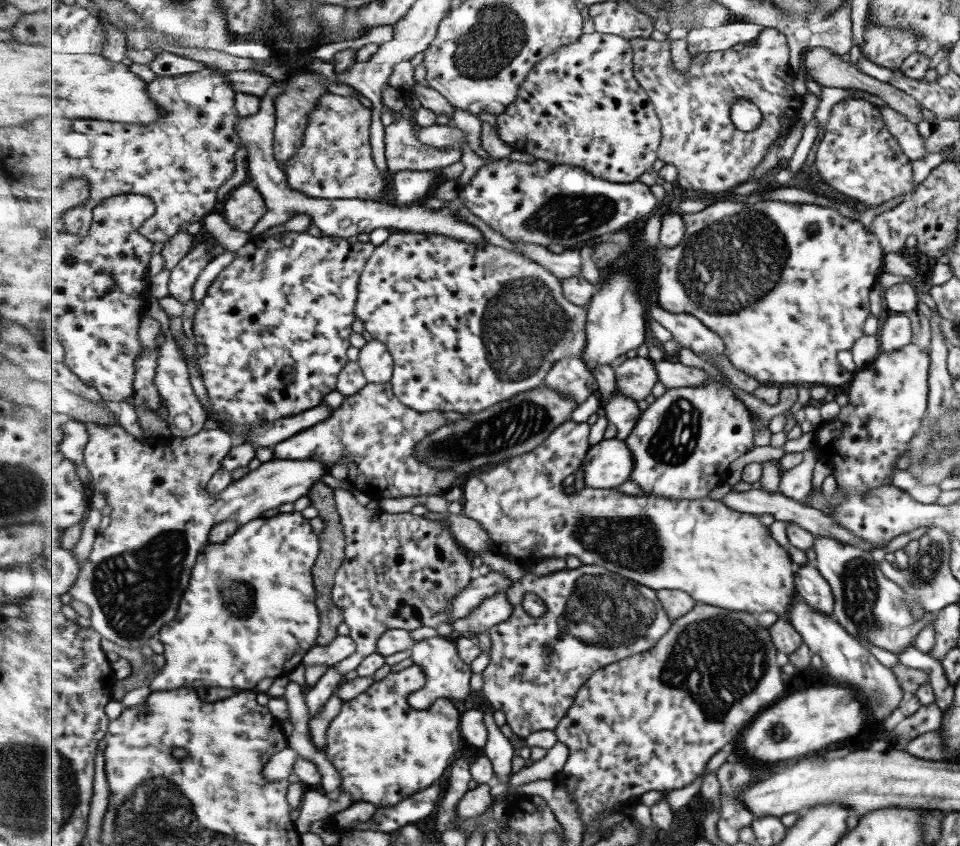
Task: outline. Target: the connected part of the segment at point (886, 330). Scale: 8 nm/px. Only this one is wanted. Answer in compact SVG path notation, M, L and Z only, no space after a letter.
M889 312L880 330L881 353L892 353L910 345L912 336L911 320L907 315Z

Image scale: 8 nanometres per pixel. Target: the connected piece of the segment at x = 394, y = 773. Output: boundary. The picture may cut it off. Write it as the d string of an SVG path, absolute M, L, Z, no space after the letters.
M413 664L401 671L391 672L366 693L343 703L341 713L333 720L328 731L328 759L341 770L344 777L343 786L334 793L336 797L338 793L346 791L353 797L352 805L356 801L365 800L378 808L393 807L449 775L464 742L467 741L461 730L464 716L458 710L457 702L448 698L438 699L427 710L417 710L409 702L410 696L423 690L428 682L429 675L424 668Z

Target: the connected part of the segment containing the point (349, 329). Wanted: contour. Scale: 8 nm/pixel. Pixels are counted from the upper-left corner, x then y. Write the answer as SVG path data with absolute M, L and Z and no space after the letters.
M286 232L282 234L282 238L270 238L262 240L262 242L251 242L245 248L237 252L237 256L233 263L225 268L219 277L209 287L209 292L203 299L199 311L194 317L194 335L197 341L198 360L203 377L208 387L208 394L211 398L211 408L213 414L217 414L217 420L223 422L233 422L235 431L231 434L235 441L235 445L246 443L244 439L245 428L247 426L261 426L267 422L281 420L281 418L293 417L314 407L320 406L326 400L328 394L332 394L334 390L339 390L339 374L349 364L348 350L350 338L354 334L354 322L357 317L357 304L359 294L361 293L362 276L365 273L368 261L374 256L378 247L372 242L348 242L343 237L322 237L312 236L309 232Z

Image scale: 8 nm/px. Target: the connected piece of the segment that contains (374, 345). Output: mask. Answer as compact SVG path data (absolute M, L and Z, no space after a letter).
M374 339L366 344L358 361L370 383L387 384L393 380L397 363L386 343Z

